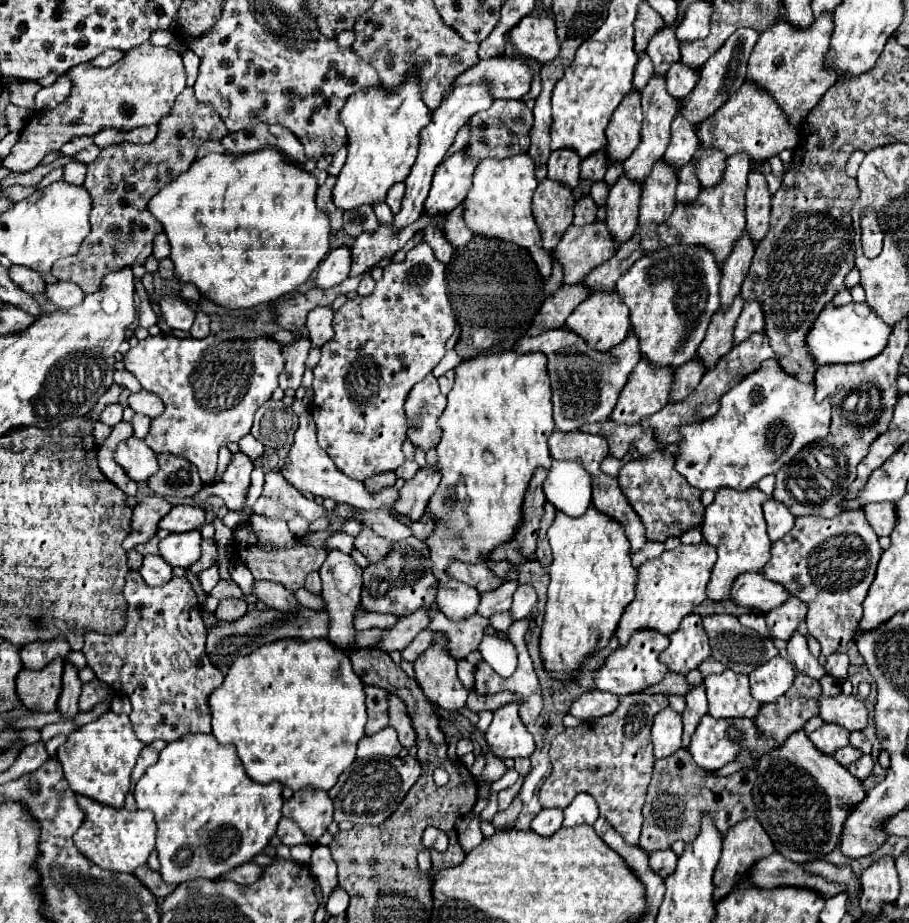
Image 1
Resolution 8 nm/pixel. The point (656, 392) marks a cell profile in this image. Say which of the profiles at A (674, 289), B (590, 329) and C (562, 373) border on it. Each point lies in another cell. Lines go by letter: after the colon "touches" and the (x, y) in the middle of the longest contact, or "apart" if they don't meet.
A: touches (650, 363)
B: apart
C: touches (623, 387)

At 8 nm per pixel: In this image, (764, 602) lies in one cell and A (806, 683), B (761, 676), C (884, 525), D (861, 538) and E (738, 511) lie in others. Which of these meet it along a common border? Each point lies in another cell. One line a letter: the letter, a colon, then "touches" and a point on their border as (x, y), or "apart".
A: apart
B: apart
C: apart
D: touches (776, 583)
E: touches (738, 576)

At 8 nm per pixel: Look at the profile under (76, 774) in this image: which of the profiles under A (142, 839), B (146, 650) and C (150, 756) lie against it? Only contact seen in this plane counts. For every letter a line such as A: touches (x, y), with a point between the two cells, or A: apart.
A: touches (99, 801)
B: touches (135, 731)
C: touches (133, 766)

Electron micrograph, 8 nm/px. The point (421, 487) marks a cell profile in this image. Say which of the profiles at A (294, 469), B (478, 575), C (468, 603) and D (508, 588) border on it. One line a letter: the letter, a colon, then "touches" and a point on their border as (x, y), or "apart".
A: touches (397, 501)
B: apart
C: touches (436, 488)
D: apart

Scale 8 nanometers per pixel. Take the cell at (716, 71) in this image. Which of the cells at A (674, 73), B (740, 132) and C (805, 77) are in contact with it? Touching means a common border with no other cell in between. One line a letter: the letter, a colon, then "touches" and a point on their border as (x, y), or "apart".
A: touches (693, 87)
B: touches (722, 104)
C: touches (750, 55)

